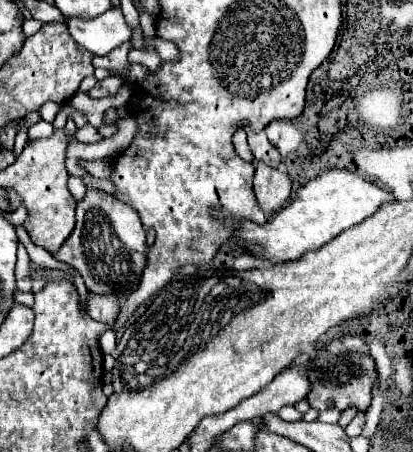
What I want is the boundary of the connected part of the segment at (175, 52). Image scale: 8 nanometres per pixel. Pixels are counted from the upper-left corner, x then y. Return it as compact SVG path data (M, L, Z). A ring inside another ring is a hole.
M153 36L153 48L159 54L161 62L177 62L181 58L181 50L173 42L163 40L159 36Z

